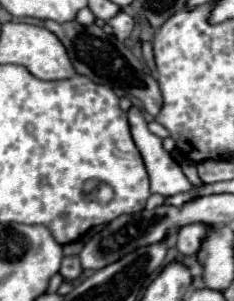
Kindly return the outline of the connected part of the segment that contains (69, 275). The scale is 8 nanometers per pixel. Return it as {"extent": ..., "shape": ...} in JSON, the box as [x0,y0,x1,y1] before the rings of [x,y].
{"extent":[61,255,83,281],"shape":[[[69,255],[69,257],[63,257],[63,263],[61,263],[61,275],[67,279],[67,281],[75,281],[79,275],[81,275],[83,267],[79,263],[79,257],[77,255]]]}

